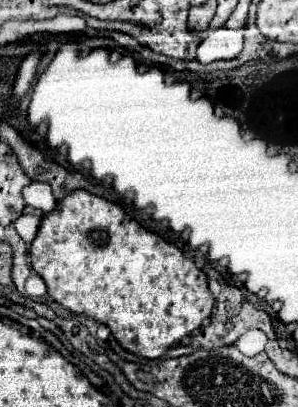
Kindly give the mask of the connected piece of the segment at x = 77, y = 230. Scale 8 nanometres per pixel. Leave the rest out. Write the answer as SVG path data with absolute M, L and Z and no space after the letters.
M87 190L69 192L43 216L29 258L31 268L45 280L47 294L55 302L75 314L85 314L107 324L125 350L143 358L163 356L175 342L181 342L181 338L199 328L203 320L211 316L215 304L207 290L207 276L191 258L185 258L175 244L145 230L117 204L89 194Z

